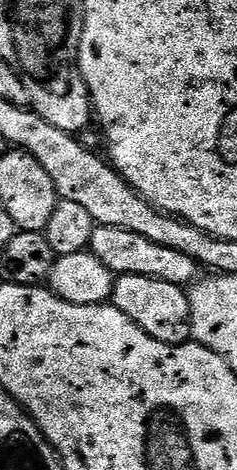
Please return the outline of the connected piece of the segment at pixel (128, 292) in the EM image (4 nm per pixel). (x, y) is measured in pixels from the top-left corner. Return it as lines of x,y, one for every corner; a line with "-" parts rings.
119,275
115,278
109,302
120,309
124,317
132,317
132,321
136,321
136,325
156,341
164,341
168,345
191,342
190,296
186,287
177,287
172,285
172,281
156,277

